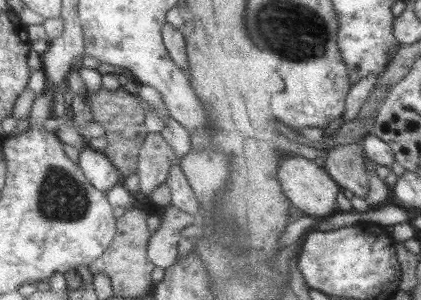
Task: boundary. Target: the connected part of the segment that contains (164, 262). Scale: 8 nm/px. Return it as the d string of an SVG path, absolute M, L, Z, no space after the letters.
M172 205L165 206L157 230L150 235L146 256L154 268L165 270L176 263L179 231L197 221L197 216L185 213Z

